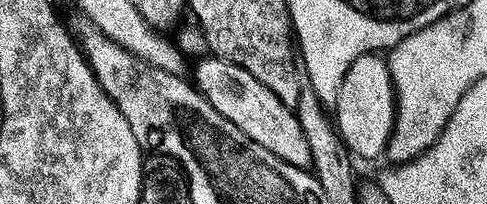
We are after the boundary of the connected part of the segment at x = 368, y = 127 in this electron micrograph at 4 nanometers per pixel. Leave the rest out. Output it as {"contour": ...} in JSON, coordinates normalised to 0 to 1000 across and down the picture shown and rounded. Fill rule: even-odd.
{"contour":[[[760,270],[729,289],[704,368],[688,520],[688,608],[708,725],[727,775],[776,770],[791,745],[791,711],[807,652],[811,480],[799,324],[780,275]]]}

